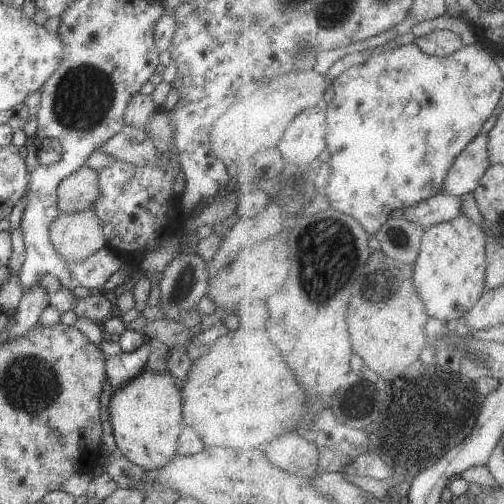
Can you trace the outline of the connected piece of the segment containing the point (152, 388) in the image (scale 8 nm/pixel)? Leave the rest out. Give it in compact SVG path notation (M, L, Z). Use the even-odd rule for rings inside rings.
M146 368L111 396L109 415L118 450L144 470L160 468L177 454L179 436L186 428L179 384L169 372Z

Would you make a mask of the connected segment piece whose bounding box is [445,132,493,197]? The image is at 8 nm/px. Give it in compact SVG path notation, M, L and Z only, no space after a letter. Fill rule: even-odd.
M490 132L482 133L466 147L445 182L445 192L459 197L475 192L493 165L490 143Z

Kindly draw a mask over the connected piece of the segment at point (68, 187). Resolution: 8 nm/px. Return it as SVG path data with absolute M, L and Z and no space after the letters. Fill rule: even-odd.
M86 164L60 181L57 186L58 210L60 213L93 210L99 194L99 174Z

